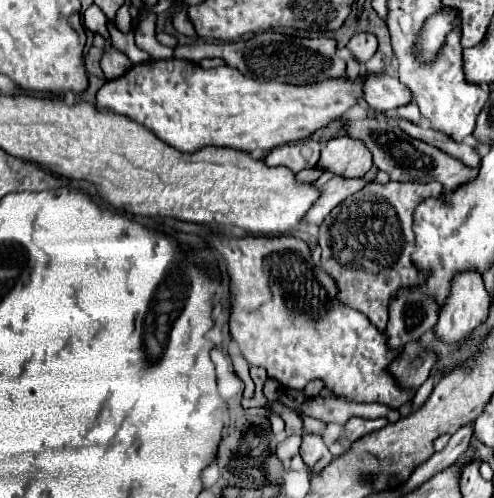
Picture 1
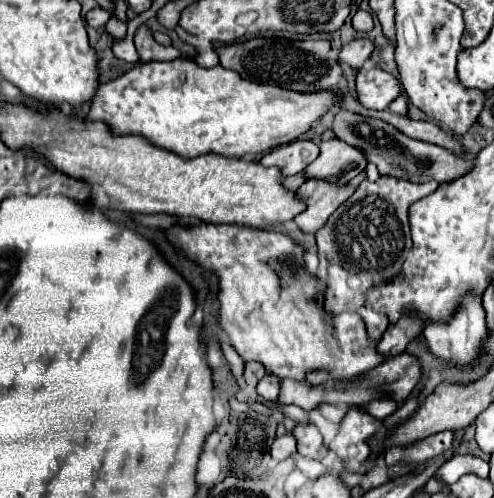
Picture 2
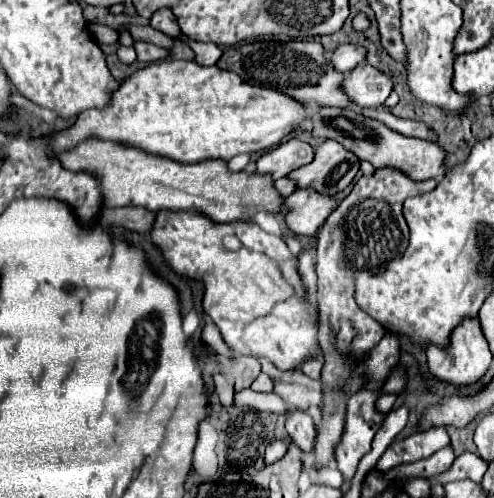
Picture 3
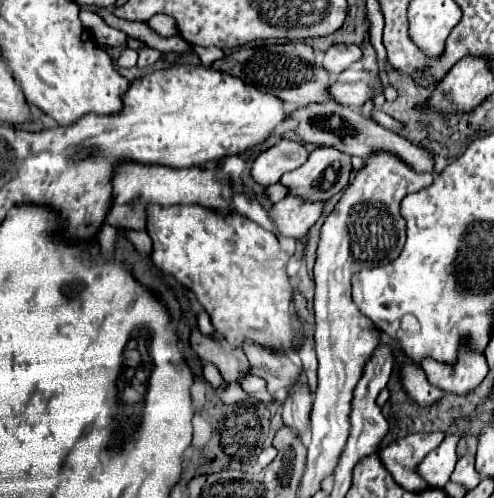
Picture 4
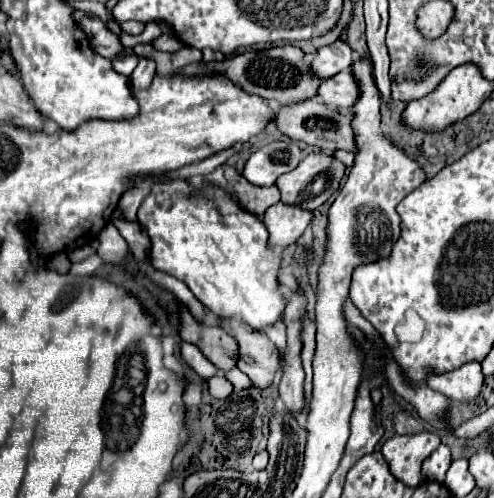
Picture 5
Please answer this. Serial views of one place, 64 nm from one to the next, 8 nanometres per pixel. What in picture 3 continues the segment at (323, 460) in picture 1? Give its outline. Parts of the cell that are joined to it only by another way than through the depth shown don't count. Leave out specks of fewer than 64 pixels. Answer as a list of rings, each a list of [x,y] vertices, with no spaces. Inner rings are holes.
[[[300,408],[288,410],[286,432],[290,434],[296,446],[300,446],[304,452],[312,452],[312,440],[316,436],[316,426],[306,410],[300,410]]]

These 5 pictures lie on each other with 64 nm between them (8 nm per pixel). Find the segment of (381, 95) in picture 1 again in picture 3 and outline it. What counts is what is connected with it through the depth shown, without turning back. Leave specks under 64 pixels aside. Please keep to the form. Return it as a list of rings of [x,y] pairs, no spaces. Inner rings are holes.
[[[360,64],[344,78],[342,90],[354,104],[370,108],[384,104],[384,100],[392,92],[392,78],[370,64]]]

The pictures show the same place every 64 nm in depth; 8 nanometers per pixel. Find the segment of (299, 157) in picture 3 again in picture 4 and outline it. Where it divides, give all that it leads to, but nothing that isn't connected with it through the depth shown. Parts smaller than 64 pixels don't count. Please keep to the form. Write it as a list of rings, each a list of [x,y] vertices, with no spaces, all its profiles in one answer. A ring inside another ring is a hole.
[[[280,140],[272,148],[260,152],[250,168],[250,176],[260,186],[270,186],[280,180],[284,172],[296,170],[296,166],[302,166],[308,158],[306,148],[300,142],[292,140]]]

